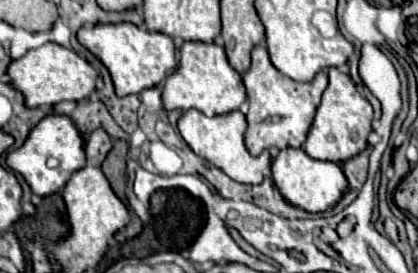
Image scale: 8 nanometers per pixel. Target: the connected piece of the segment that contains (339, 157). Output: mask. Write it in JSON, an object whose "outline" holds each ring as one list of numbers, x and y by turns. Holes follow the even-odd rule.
{"outline":[[332,67,328,71,328,77,330,77,330,83,322,95,322,103,312,121,308,139,304,143,304,151,314,159,344,163,350,157,358,155,362,149,366,149,366,145,368,145,366,139,372,131,374,111,372,111,372,105,356,91,356,85,352,83,352,79,346,73,340,73,338,69],[352,131,358,131,358,135,360,135,358,141,350,139]]}

